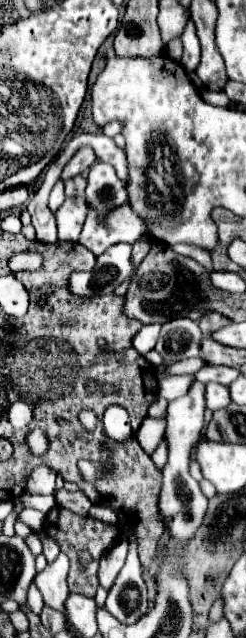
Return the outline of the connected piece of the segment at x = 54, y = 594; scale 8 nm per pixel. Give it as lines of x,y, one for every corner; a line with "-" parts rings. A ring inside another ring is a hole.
64,553
58,555
54,563
50,563
42,573
36,575
34,585
42,591
44,603
56,611
60,611
66,619
66,599
70,595
70,589
66,585
66,573
68,573
68,557

